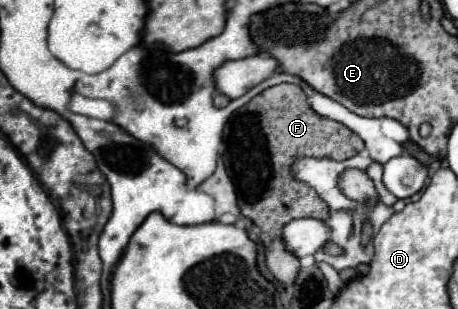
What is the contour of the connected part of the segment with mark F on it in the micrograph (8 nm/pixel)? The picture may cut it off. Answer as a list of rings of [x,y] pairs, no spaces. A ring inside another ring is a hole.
[[[280,83],[268,87],[256,95],[248,105],[240,107],[228,121],[224,129],[226,153],[224,165],[234,181],[240,209],[258,227],[262,227],[262,241],[266,243],[266,263],[282,285],[290,285],[298,271],[300,259],[292,255],[282,241],[282,227],[296,217],[320,217],[330,215],[330,207],[322,201],[312,187],[300,183],[292,177],[292,163],[296,157],[328,157],[328,159],[348,159],[364,149],[364,143],[342,123],[324,119],[308,107],[308,99],[298,85]]]

